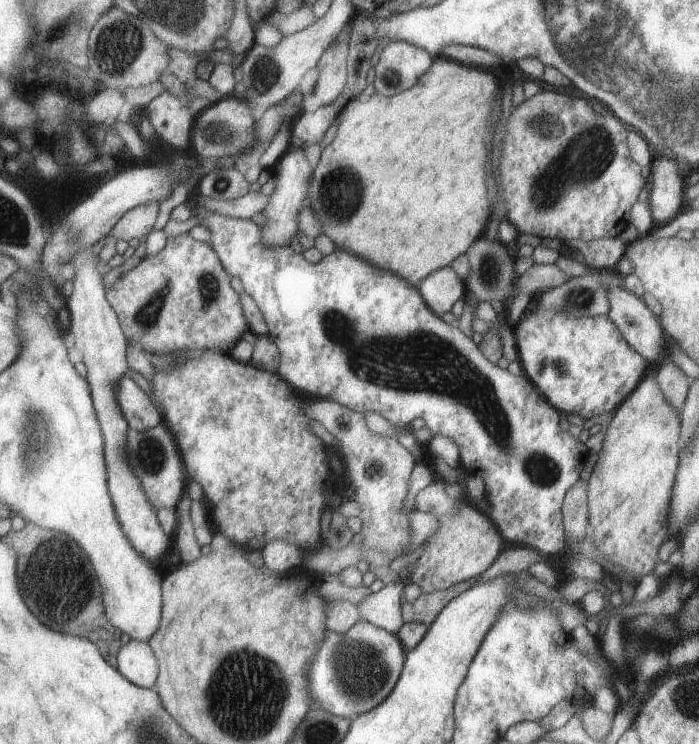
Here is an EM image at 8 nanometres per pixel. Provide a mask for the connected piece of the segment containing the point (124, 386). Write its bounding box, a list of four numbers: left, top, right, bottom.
[116,376,163,432]

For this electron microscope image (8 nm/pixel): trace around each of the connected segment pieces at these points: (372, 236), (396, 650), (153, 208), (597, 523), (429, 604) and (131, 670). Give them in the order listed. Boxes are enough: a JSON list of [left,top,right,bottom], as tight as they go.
[[308,57,501,287],[306,620,406,721],[109,201,158,242],[586,367,681,581],[402,574,482,625],[116,639,159,690]]

